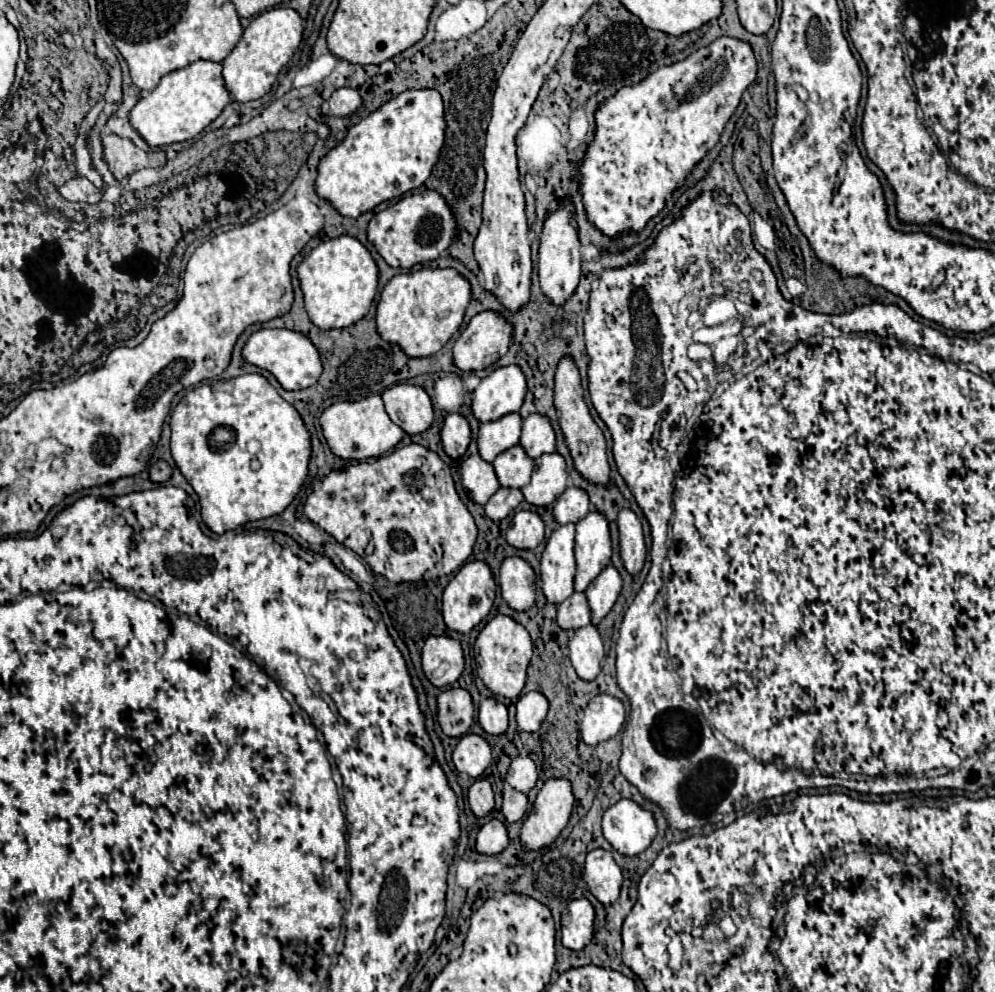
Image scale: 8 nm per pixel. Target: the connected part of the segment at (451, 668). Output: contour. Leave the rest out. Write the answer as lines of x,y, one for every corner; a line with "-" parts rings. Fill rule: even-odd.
430,636
422,648
422,668
434,686
454,684
464,670
460,644
446,636

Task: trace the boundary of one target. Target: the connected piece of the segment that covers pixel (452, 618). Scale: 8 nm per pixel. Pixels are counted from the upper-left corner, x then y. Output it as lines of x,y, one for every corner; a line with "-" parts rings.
478,560
464,564
458,570
458,574
450,580
450,584
444,588
442,616
444,616
446,626
454,632
468,634
474,626
478,626
488,616
492,602
494,602
494,596
496,596
496,584
494,584
490,568
484,562
478,562

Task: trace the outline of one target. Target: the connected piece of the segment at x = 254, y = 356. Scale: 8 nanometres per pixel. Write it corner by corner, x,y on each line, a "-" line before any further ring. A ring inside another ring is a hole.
256,330
242,348
242,358
262,370
268,370
284,390
302,390
312,386
322,374
322,364
312,342
292,330

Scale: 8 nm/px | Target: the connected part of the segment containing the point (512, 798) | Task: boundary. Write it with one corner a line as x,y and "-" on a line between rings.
504,786
502,790
502,814
506,816
506,822
518,822
522,820
524,812
526,812
526,806
528,806
528,798
526,794
510,788
510,786

